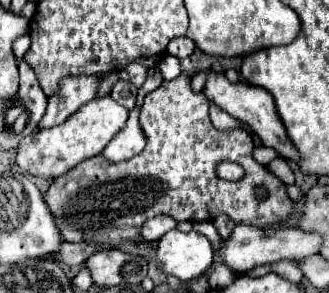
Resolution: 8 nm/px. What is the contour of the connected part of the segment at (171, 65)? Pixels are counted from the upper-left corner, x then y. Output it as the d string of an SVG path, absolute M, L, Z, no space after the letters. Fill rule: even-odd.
M166 54L161 58L158 67L163 79L166 81L173 80L181 73L179 59L170 54Z

